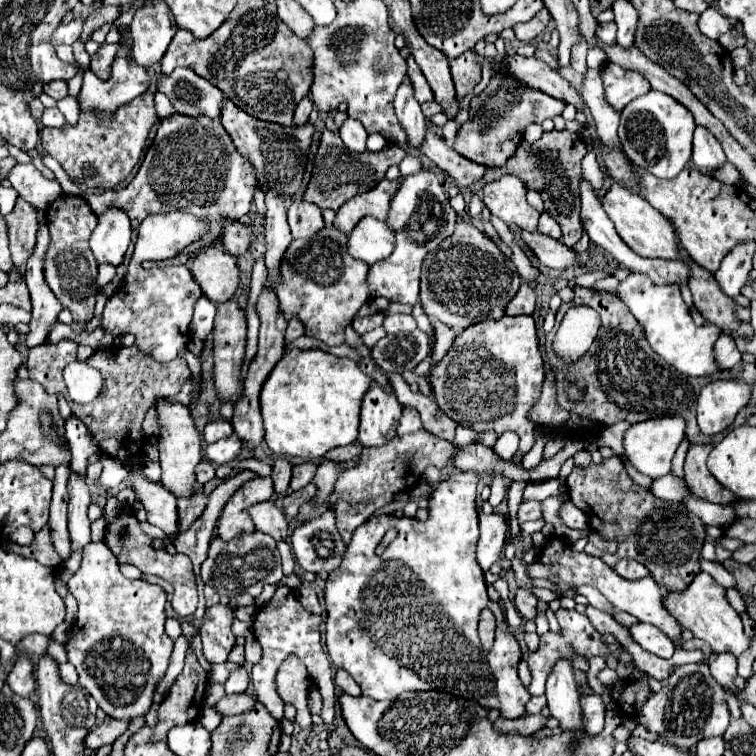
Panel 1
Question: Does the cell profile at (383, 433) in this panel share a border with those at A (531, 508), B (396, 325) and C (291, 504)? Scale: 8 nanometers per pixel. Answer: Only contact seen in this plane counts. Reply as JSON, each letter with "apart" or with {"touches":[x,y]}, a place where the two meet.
{"A":"apart","B":"apart","C":"apart"}

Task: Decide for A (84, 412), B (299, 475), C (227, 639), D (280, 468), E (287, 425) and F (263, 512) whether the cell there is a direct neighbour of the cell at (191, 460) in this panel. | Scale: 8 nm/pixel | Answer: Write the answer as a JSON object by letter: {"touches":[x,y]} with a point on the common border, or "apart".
{"A":{"touches":[158,396]},"B":"apart","C":"apart","D":"apart","E":"apart","F":"apart"}

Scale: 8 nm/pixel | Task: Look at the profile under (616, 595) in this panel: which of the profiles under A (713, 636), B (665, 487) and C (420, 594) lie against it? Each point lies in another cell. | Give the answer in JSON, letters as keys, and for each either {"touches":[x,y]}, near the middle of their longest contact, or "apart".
{"A":{"touches":[671,613]},"B":"apart","C":"apart"}

